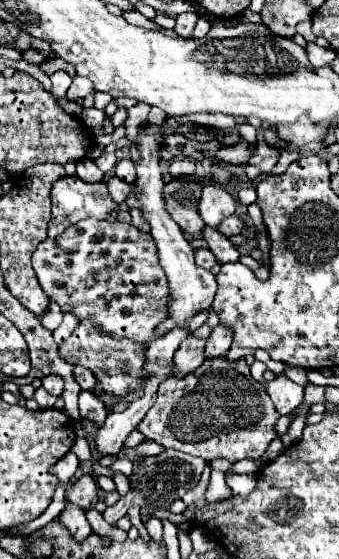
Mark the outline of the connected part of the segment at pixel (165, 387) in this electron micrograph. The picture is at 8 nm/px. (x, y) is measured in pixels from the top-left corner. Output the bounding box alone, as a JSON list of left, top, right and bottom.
[138,357,280,463]

